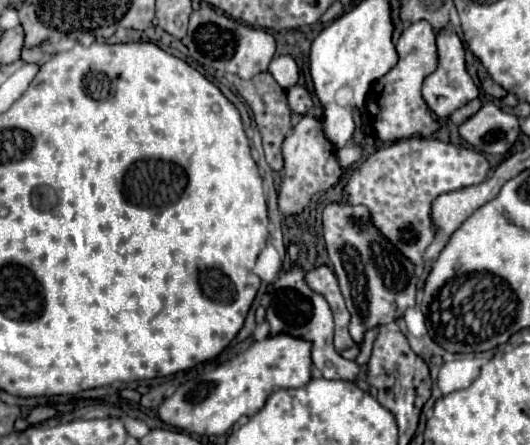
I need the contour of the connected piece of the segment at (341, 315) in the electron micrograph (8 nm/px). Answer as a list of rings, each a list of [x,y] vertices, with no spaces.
[[[321,265],[321,267],[312,270],[311,273],[307,273],[305,281],[313,291],[319,291],[327,299],[327,303],[331,305],[331,311],[335,317],[335,349],[339,353],[349,349],[353,345],[353,339],[349,337],[349,331],[347,331],[349,311],[345,309],[345,301],[343,301],[343,295],[339,291],[335,273],[329,267]]]

